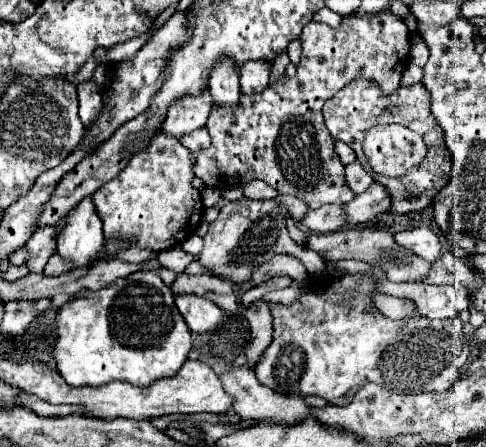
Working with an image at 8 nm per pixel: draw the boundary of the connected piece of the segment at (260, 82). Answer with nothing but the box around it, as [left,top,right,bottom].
[240,61,270,95]

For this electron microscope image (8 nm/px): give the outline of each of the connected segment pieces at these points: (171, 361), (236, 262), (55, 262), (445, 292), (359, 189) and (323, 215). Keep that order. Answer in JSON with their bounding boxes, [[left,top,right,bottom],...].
[[54,271,192,387],[200,199,326,283],[44,255,72,275],[378,281,468,319],[346,159,372,195],[300,205,346,233]]

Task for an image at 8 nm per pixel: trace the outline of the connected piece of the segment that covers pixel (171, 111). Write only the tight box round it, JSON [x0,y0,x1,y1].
[162,85,212,139]

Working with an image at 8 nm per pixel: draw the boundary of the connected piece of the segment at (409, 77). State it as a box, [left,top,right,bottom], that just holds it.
[400,65,424,86]

